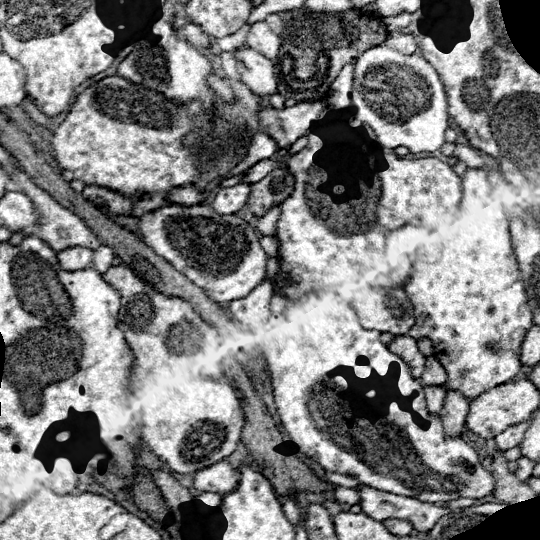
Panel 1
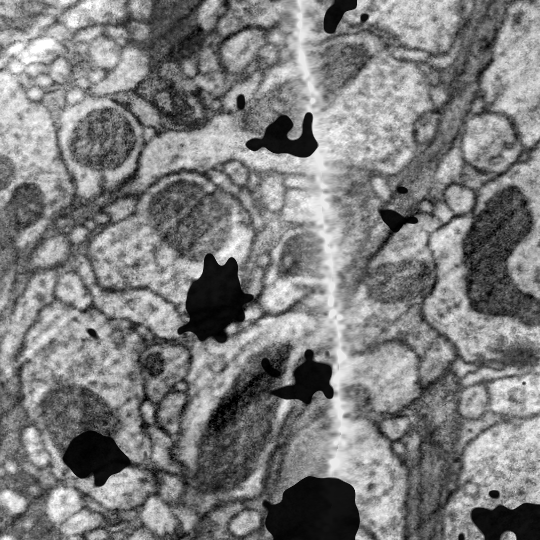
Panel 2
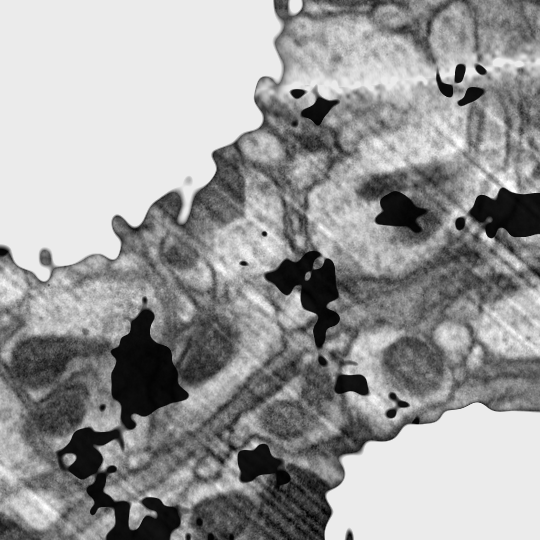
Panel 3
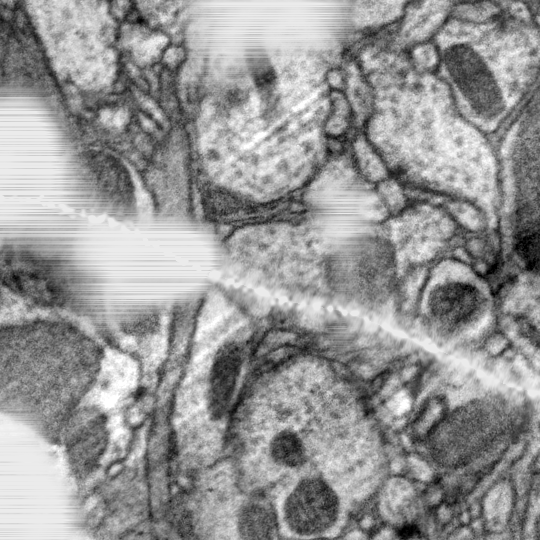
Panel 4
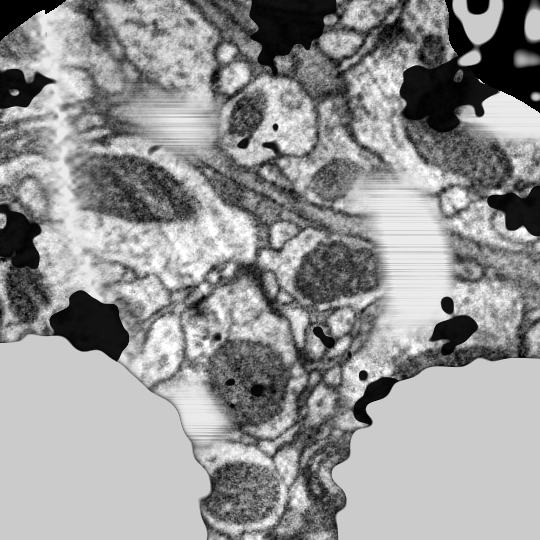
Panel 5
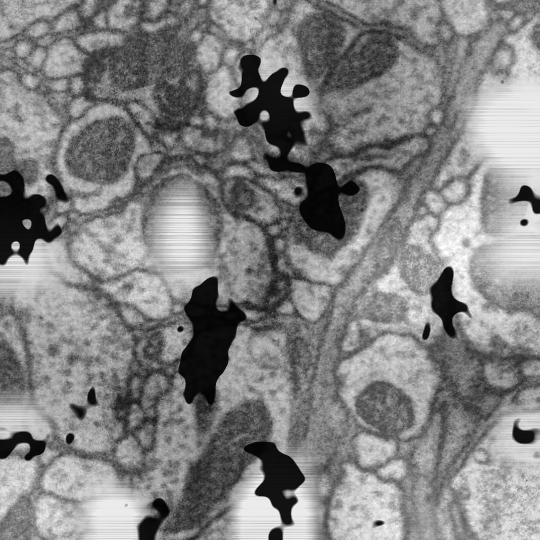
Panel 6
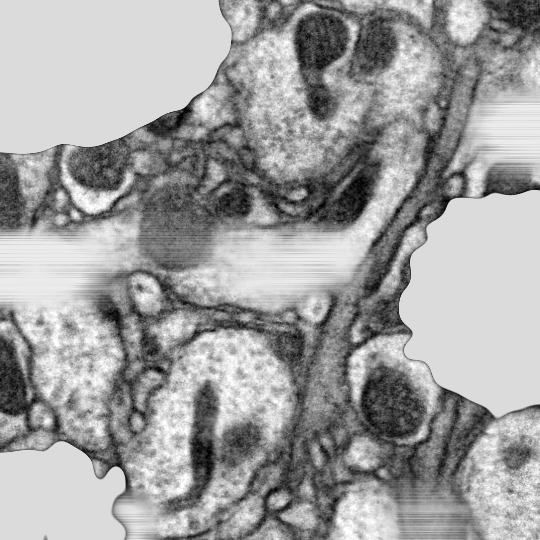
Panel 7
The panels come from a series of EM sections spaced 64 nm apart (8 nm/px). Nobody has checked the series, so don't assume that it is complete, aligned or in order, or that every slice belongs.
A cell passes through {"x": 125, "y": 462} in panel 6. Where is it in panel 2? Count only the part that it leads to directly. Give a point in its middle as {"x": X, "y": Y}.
{"x": 154, "y": 514}

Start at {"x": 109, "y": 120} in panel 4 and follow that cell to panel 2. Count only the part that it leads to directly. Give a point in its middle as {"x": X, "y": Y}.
{"x": 395, "y": 429}

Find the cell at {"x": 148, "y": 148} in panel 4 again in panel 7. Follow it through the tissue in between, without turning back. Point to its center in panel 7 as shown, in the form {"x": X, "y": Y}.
{"x": 340, "y": 435}

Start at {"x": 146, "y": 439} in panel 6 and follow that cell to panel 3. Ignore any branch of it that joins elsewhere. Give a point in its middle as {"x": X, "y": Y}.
{"x": 390, "y": 118}

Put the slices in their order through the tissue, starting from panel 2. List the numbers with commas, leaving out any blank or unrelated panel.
2, 5, 1, 6, 3, 7, 4

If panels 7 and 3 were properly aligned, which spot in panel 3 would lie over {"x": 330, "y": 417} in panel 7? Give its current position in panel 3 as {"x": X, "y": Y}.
{"x": 413, "y": 307}

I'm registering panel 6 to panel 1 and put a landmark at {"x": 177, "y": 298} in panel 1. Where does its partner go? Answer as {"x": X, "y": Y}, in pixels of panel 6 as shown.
{"x": 376, "y": 267}

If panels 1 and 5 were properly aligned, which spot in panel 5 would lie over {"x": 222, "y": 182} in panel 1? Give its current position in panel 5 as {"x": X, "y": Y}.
{"x": 357, "y": 334}

